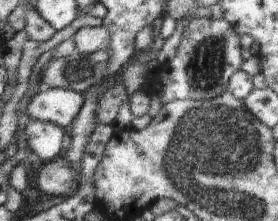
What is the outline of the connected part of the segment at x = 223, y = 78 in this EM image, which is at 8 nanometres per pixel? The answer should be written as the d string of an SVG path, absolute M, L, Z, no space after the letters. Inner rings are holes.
M198 17L191 19L183 29L181 45L177 50L177 55L172 56L171 60L155 66L154 74L150 76L150 86L146 90L150 97L157 96L160 98L162 104L182 99L196 99L199 101L220 96L220 94L227 92L232 74L238 72L244 62L242 57L243 48L240 44L241 35L236 33L228 20Z

